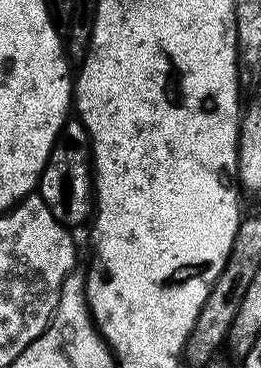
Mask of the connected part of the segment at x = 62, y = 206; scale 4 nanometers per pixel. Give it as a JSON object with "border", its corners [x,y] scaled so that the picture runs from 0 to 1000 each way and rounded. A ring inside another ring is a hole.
{"border":[[[303,326],[253,329],[218,389],[195,402],[180,446],[157,470],[149,524],[195,565],[211,598],[241,611],[291,620],[349,582],[349,440],[333,427],[333,367],[326,340]]]}

